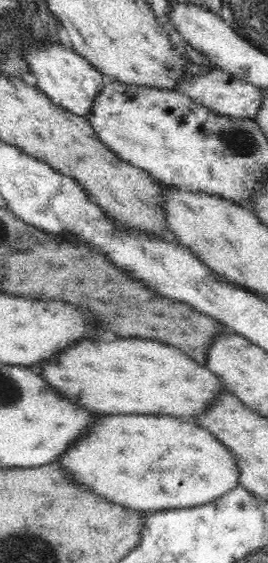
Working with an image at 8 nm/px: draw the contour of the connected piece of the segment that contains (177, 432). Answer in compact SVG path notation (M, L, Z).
M105 414L101 418L97 418L93 422L93 426L89 426L89 432L85 436L81 436L73 446L69 446L65 450L65 454L61 454L57 460L57 465L61 465L63 473L73 477L75 483L85 485L89 491L99 495L99 497L107 498L115 504L123 504L127 508L136 511L163 511L165 509L184 509L194 506L201 506L223 496L227 492L231 492L237 485L239 485L239 469L237 469L237 459L233 457L233 453L215 438L211 431L203 429L199 424L189 424L189 422L182 422L177 417L170 417L169 415L157 414Z

